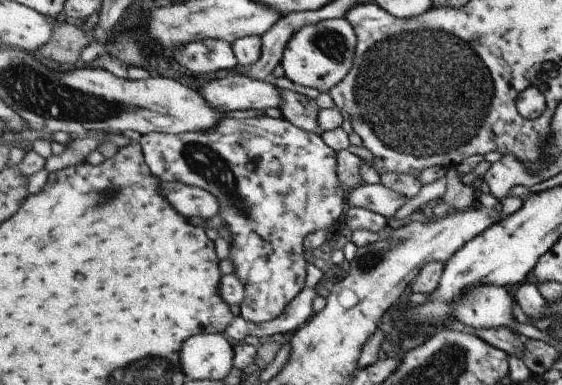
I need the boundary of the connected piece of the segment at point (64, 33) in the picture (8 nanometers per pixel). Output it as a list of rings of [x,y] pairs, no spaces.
[[[62,22],[55,26],[53,40],[36,51],[36,55],[39,59],[49,59],[61,65],[73,65],[79,61],[81,53],[93,43],[94,29],[85,35],[81,27]]]

